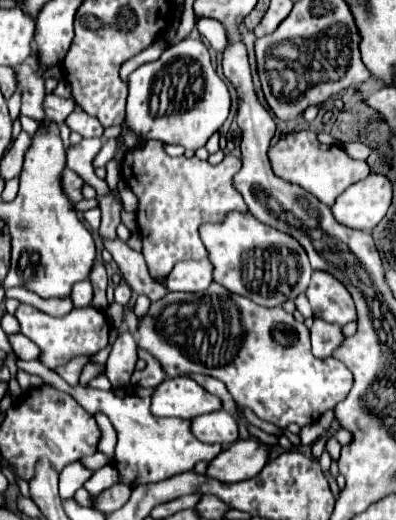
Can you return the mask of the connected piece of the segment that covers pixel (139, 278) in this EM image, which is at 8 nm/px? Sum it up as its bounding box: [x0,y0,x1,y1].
[105,239,167,301]

